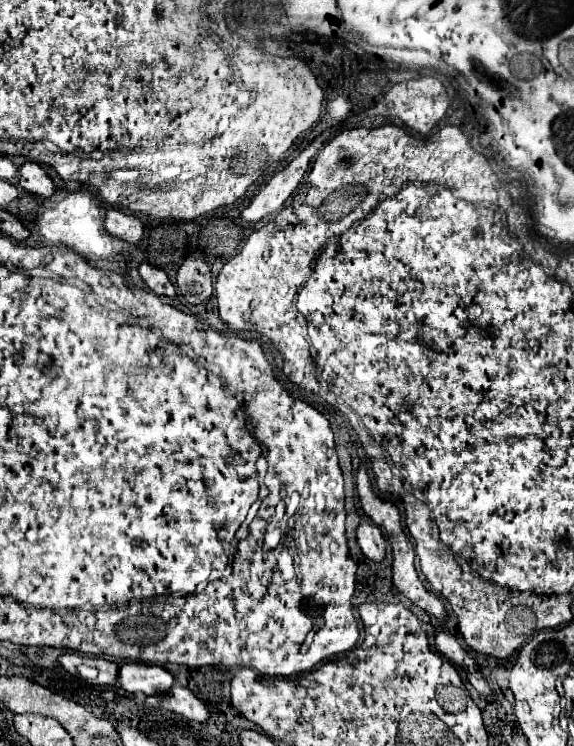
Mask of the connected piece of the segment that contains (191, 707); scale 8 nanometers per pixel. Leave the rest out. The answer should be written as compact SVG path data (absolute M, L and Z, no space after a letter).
M174 685L172 693L174 695L168 693L168 695L158 695L158 697L148 697L148 703L152 707L164 707L168 711L174 711L196 723L204 723L210 717L208 707L190 689Z

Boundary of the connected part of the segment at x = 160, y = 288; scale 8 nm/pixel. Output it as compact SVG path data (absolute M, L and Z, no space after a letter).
M142 261L140 267L140 277L146 281L146 285L158 295L158 297L166 297L166 299L176 299L176 289L170 283L168 275L164 269L158 269L154 265L150 265L148 261Z

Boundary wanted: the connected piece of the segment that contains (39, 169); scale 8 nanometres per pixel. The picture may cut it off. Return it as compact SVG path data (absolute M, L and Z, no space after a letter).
M26 161L18 169L18 173L20 173L18 183L22 185L22 189L26 189L28 193L34 193L34 195L40 195L40 197L52 197L56 187L42 165L38 165L34 161Z

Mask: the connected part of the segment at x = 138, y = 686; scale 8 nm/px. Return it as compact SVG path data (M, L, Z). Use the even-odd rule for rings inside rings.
M124 663L120 667L120 685L130 691L142 691L146 695L166 693L174 683L172 673L168 673L160 665L146 665L146 663Z

